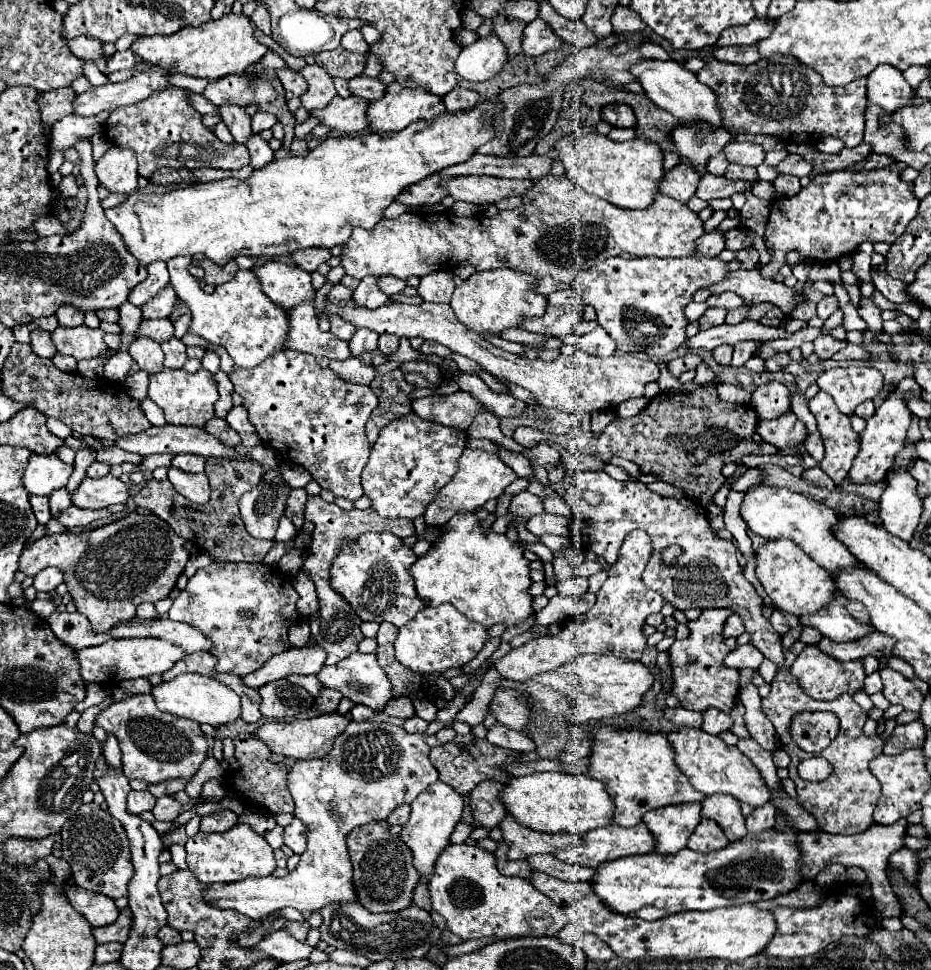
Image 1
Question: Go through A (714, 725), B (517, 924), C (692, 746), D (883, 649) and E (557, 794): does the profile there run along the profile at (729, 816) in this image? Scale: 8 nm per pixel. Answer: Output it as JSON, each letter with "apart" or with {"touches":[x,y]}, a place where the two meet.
{"A":"apart","B":"apart","C":{"touches":[725,793]},"D":"apart","E":"apart"}

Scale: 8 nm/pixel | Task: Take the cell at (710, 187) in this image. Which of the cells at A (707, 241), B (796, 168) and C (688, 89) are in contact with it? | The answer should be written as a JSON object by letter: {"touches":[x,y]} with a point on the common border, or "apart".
{"A":"apart","B":"apart","C":"apart"}

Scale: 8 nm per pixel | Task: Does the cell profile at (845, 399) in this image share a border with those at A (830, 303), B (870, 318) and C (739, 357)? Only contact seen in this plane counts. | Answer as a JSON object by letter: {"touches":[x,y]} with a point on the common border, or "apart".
{"A":"apart","B":"apart","C":"apart"}

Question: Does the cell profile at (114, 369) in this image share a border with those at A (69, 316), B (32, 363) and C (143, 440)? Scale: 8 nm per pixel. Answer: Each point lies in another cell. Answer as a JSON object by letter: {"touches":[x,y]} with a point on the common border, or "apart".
{"A":"apart","B":{"touches":[113,381]},"C":"apart"}

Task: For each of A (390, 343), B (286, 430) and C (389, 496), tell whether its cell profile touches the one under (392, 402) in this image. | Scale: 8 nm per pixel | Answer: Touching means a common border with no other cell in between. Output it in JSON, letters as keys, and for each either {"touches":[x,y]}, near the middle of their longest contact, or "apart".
{"A":"apart","B":{"touches":[369,415]},"C":{"touches":[387,425]}}

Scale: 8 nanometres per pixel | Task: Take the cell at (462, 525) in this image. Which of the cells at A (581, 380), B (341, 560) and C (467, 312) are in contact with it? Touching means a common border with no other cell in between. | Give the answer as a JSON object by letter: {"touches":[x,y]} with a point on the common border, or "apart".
{"A":"apart","B":{"touches":[414,581]},"C":"apart"}

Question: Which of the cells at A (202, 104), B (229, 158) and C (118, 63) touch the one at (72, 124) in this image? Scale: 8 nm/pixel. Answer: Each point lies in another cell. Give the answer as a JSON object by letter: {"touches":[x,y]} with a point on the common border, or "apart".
{"A":"apart","B":{"touches":[106,122]},"C":"apart"}

